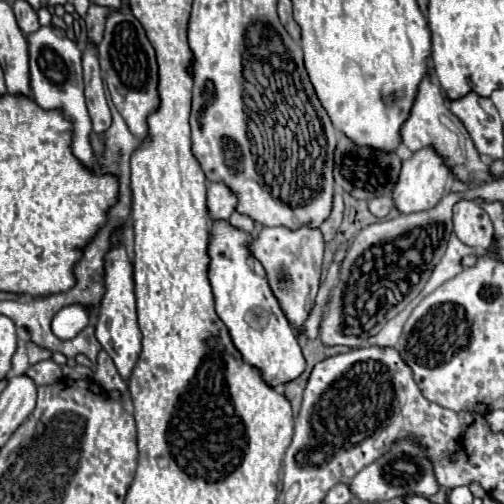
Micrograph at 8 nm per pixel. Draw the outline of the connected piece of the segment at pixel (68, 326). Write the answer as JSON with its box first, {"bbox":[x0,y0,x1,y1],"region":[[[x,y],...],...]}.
{"bbox":[52,304,92,340],"region":[[[84,304],[64,306],[52,318],[52,332],[60,340],[72,340],[88,326],[90,314],[92,314],[92,306],[84,306]]]}

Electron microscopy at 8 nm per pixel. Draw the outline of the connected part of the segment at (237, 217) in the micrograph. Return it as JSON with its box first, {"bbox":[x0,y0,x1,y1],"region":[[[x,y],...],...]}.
{"bbox":[228,212,254,234],"region":[[[234,212],[232,216],[230,216],[230,220],[228,220],[234,228],[238,228],[238,230],[246,230],[246,234],[252,234],[252,228],[254,228],[254,222],[250,220],[250,218],[246,218],[246,216],[242,216],[242,214],[238,214],[238,212]]]}

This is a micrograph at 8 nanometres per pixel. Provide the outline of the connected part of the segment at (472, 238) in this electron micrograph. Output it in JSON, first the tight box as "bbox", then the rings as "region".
{"bbox":[454,200,494,248],"region":[[[462,200],[454,206],[454,234],[472,248],[490,248],[494,240],[494,228],[490,216],[476,204]]]}

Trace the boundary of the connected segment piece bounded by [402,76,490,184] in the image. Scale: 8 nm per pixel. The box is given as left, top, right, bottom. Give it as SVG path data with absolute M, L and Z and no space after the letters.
M426 76L418 86L418 96L414 100L410 118L402 126L402 144L408 146L412 152L422 150L422 148L432 148L460 182L474 184L476 182L474 174L478 174L478 172L490 174L490 166L486 162L482 162L470 134L466 134L466 128L462 126L462 122L458 118L454 118L454 114L450 114L448 102L432 76Z

